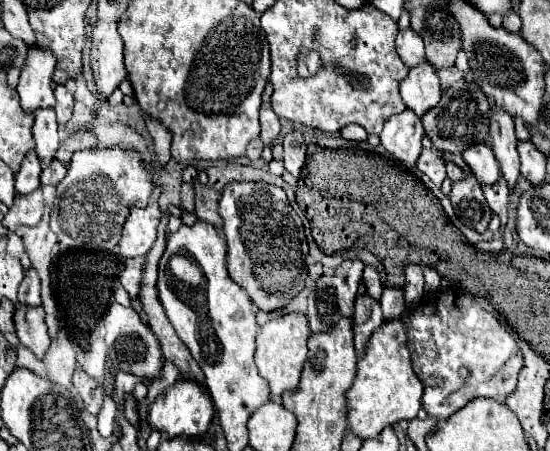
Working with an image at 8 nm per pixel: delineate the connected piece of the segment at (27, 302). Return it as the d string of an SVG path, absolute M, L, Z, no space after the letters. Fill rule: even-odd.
M33 268L25 274L25 278L19 286L19 304L23 304L23 306L39 306L41 304L39 276L35 274Z

